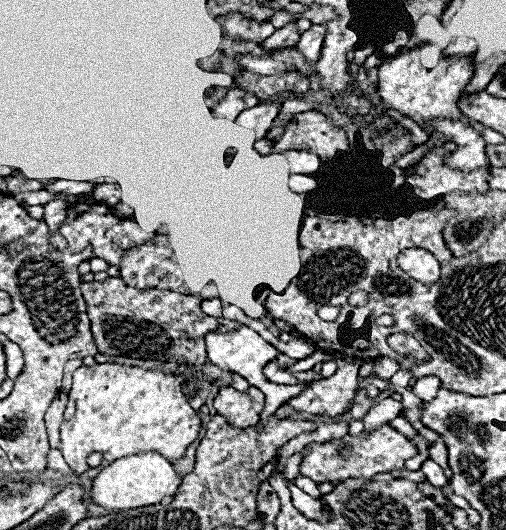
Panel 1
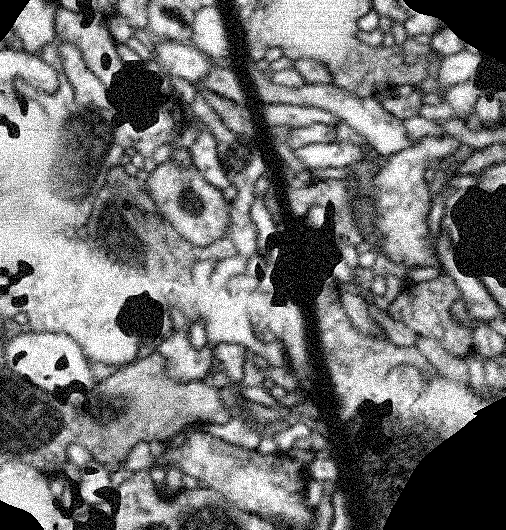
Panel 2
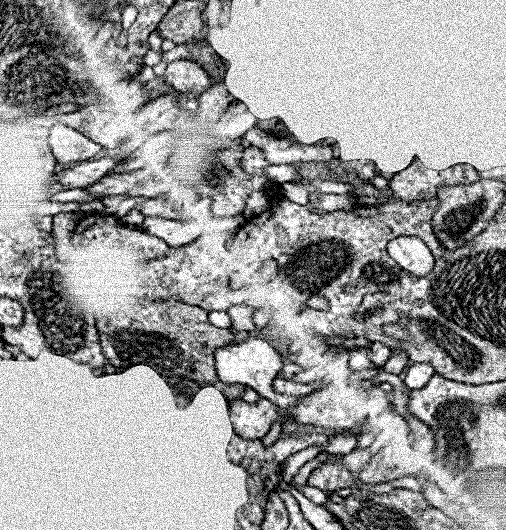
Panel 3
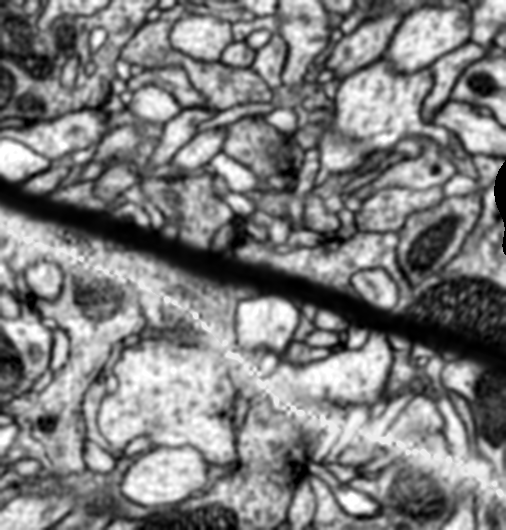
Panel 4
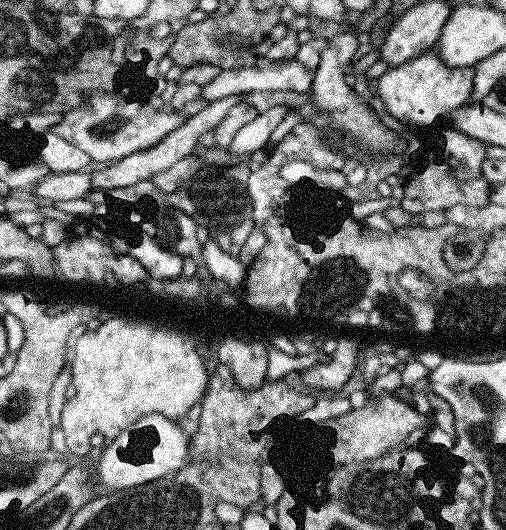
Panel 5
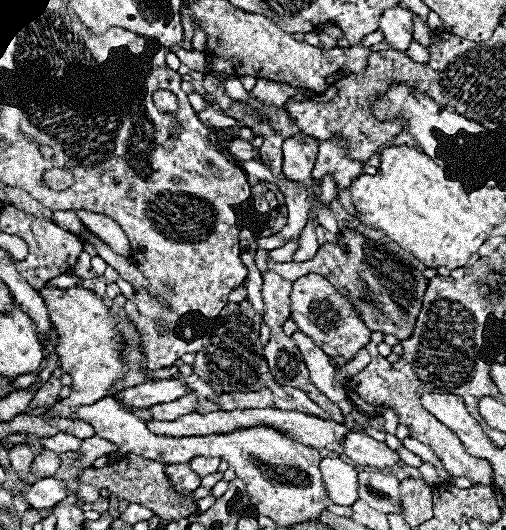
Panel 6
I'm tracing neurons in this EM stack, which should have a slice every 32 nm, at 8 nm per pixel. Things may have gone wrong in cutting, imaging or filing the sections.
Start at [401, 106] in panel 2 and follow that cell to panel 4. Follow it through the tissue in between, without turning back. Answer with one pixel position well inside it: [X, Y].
[237, 55]

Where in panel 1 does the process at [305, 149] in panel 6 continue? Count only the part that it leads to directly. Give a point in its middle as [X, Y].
[274, 374]

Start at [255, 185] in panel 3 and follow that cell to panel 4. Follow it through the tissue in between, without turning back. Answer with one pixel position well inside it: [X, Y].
[193, 202]

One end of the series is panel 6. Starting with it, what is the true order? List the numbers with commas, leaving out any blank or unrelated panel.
6, 2, 5, 1, 3, 4

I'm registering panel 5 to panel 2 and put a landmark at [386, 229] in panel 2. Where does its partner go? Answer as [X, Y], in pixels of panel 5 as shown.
[353, 143]

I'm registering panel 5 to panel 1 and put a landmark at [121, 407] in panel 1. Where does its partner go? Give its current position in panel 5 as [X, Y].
[125, 367]

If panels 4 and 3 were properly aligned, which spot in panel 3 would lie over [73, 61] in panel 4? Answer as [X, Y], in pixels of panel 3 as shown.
[104, 35]

